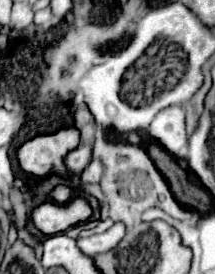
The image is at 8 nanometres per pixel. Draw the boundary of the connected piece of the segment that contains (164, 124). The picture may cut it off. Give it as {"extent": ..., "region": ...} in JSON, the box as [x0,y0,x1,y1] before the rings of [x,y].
{"extent":[149,107,187,157],"region":[[[167,107],[159,111],[149,125],[149,135],[161,143],[171,155],[185,157],[187,133],[185,133],[185,111],[183,107]]]}

